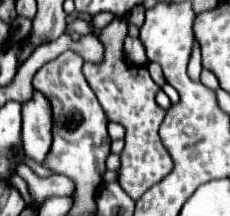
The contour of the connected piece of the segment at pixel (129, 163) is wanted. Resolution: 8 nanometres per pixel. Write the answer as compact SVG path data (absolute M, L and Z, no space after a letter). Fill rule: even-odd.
M115 18L107 28L101 30L99 40L105 46L103 64L83 64L83 74L91 84L97 100L101 102L109 120L125 126L125 148L121 152L121 166L117 170L119 186L133 198L139 200L145 190L161 182L173 170L173 158L159 138L159 126L163 122L165 110L157 106L155 94L159 86L151 80L147 66L129 64L123 56L123 38L127 36L127 20Z

